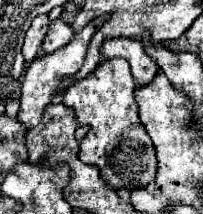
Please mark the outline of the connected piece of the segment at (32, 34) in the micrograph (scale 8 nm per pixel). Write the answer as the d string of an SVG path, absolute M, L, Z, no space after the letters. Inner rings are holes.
M37 16L33 20L31 28L25 34L25 44L23 44L25 62L31 62L37 56L37 52L39 52L39 48L43 44L43 38L47 34L47 28L49 28L49 18L47 16Z

